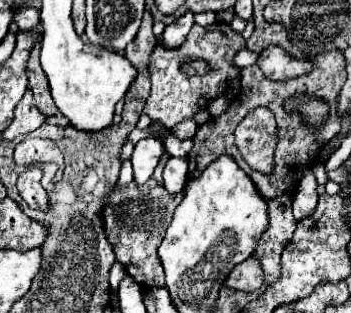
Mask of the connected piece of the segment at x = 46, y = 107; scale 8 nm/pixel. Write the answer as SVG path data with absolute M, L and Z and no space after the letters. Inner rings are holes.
M40 42L34 46L30 60L28 60L28 80L30 80L30 90L34 94L34 102L38 106L38 110L44 116L54 116L58 112L52 96L50 96L50 88L48 88L48 78L40 66L38 60L38 52L40 52Z

